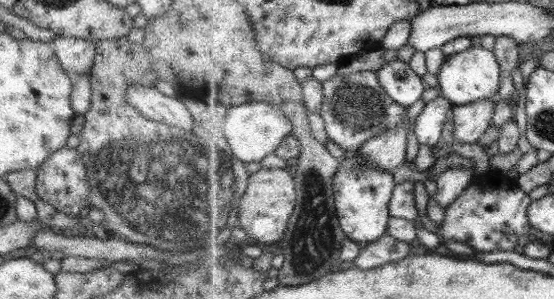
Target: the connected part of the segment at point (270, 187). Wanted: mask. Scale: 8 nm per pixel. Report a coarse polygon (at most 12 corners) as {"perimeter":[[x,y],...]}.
{"perimeter":[[261,167],[240,200],[240,227],[281,241],[298,202],[295,176]]}

